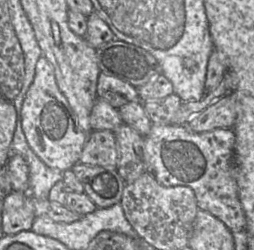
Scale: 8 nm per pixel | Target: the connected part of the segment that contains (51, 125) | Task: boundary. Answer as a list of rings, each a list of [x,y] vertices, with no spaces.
[[[40,57],[36,63],[34,79],[26,92],[22,104],[20,124],[29,146],[47,166],[64,172],[71,170],[76,163],[80,162],[80,155],[88,133],[80,126],[77,115],[71,109],[66,97],[59,90],[54,69],[44,57]]]

